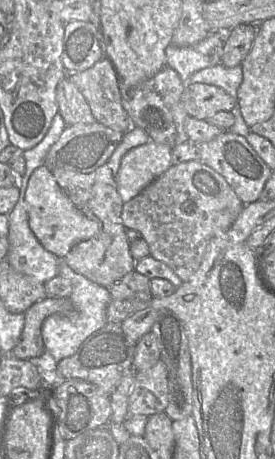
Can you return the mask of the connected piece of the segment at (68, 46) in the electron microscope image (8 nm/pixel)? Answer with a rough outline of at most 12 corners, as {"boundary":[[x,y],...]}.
{"boundary":[[65,23],[62,63],[67,73],[103,57],[99,25]]}

